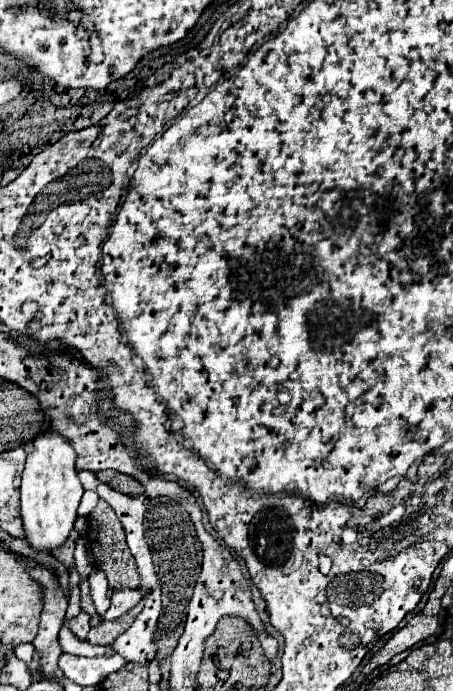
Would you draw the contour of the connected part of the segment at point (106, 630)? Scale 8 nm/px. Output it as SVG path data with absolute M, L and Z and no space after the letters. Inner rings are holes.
M140 601L136 607L132 607L126 615L122 615L120 619L114 619L114 621L102 621L100 625L92 627L90 633L88 633L88 643L94 643L94 645L110 645L114 643L114 639L118 635L122 635L136 619L136 615L142 611L144 607L144 601Z

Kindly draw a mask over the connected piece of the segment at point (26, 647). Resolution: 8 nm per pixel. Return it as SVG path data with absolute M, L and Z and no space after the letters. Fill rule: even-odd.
M23 643L18 645L15 649L15 655L22 661L26 663L29 667L32 661L32 655L34 653L34 646L32 643Z

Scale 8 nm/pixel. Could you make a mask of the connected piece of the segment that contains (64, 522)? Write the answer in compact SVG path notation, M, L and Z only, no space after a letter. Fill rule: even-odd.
M46 431L32 441L32 449L28 453L26 467L22 473L20 501L26 541L36 551L52 551L60 547L74 527L74 521L78 517L76 509L84 493L82 483L76 475L76 457L78 455L74 447L70 447L70 441L62 439L58 433Z

